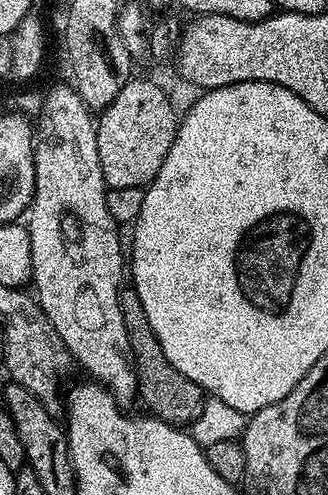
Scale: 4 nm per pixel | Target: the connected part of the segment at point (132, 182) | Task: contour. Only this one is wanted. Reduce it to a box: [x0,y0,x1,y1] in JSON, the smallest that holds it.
[96,77,178,189]

